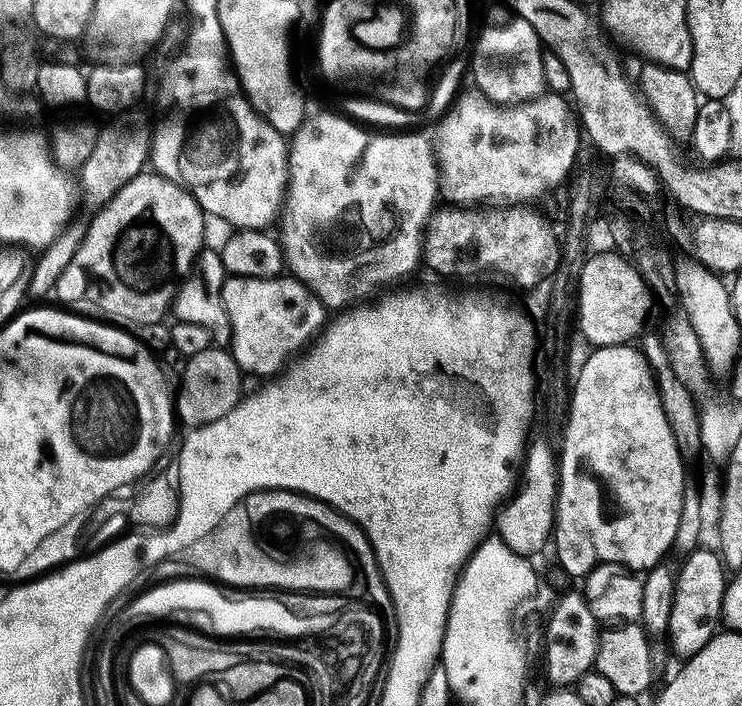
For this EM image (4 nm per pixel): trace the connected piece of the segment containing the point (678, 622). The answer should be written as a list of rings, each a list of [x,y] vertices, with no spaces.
[[[697,547],[683,557],[684,565],[675,573],[676,592],[673,595],[673,608],[670,610],[667,633],[684,651],[684,654],[700,652],[702,646],[712,641],[722,624],[724,611],[724,590],[726,569],[719,551]]]

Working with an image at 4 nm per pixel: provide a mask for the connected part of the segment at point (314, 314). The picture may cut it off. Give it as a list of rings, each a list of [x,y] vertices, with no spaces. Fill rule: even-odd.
[[[284,274],[274,278],[228,276],[222,288],[222,302],[232,326],[230,351],[236,365],[241,373],[268,376],[264,378],[275,377],[297,355],[295,352],[303,344],[313,343],[326,315],[324,303],[315,292],[301,280]]]

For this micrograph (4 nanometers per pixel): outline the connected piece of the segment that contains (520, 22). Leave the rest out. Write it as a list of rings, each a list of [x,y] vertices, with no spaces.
[[[507,7],[492,8],[484,20],[484,29],[481,30],[480,37],[478,36],[479,32],[471,49],[470,76],[476,79],[475,87],[480,95],[497,106],[524,106],[545,95],[546,52],[530,22],[513,15]]]

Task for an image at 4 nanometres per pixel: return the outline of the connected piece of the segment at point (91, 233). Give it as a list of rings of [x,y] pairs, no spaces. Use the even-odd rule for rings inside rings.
[[[139,174],[132,180],[126,182],[121,189],[117,190],[111,200],[103,207],[104,213],[93,222],[83,233],[83,239],[77,246],[77,252],[73,254],[69,265],[62,270],[61,276],[56,282],[54,296],[61,300],[59,303],[64,306],[71,306],[84,314],[98,314],[101,321],[113,326],[132,326],[128,324],[156,324],[164,315],[169,315],[170,309],[176,303],[176,295],[180,293],[180,287],[192,274],[196,261],[205,247],[204,244],[204,220],[206,213],[197,200],[188,193],[188,189],[177,183],[176,180],[168,180],[159,174]]]

